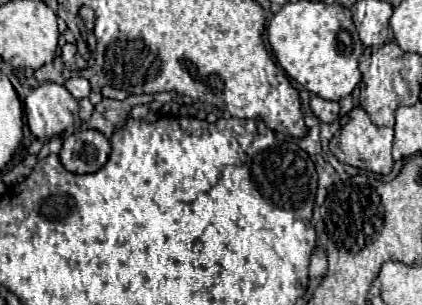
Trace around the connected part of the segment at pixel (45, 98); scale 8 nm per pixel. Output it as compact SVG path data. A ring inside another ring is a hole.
M42 83L40 87L32 89L32 93L24 99L24 111L30 131L40 141L48 141L52 135L60 135L74 125L74 115L78 113L78 101L70 95L70 91L64 85Z

